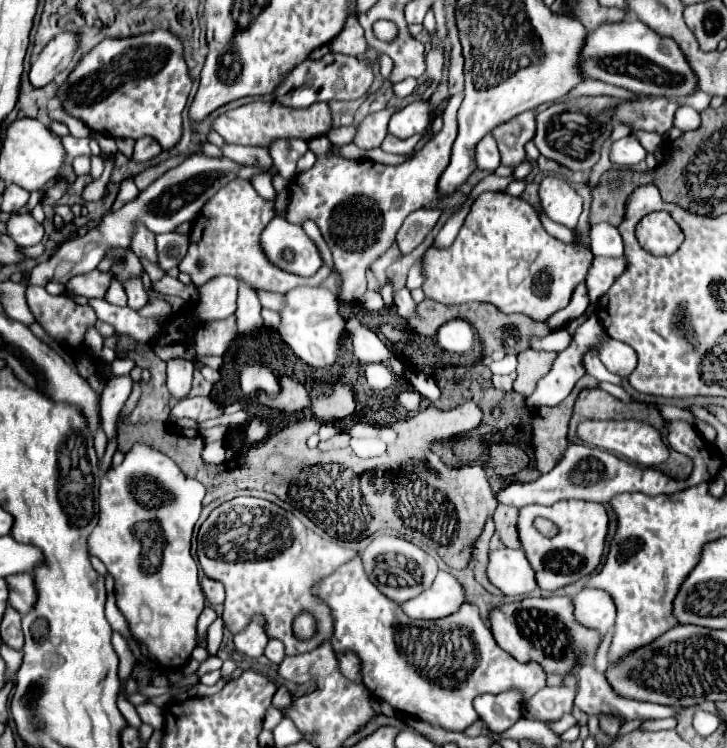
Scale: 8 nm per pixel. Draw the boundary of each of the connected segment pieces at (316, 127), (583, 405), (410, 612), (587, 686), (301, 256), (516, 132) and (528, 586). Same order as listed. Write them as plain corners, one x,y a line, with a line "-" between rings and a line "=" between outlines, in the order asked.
259,100
251,102
233,110
227,110
213,122
213,130
223,136
229,144
241,144
241,146
267,146
273,142
273,138
301,138
301,140
313,140
319,136
325,136
331,128
331,110
325,102
315,102
307,108
291,108
283,106
273,100
=
599,388
581,390
581,394
577,396
567,440
569,442
579,442
575,430
577,430
577,424
583,422
583,420
617,420
617,418
633,418
633,420
649,422
651,426
661,430
663,440
668,444
667,421
655,406
641,404
641,402
623,404
621,400
617,400
615,396
611,396
611,394
607,394
=
439,572
431,588
421,592
413,600
401,604
401,608
409,618
433,620
451,614
463,602
465,602
465,592
461,584
449,572
=
585,666
583,670
579,670
575,706
589,716
601,718
605,714
621,722
669,718
675,714
675,708
671,706
637,702
637,700
617,696
613,688
607,684
605,676
597,672
595,666
=
275,216
261,232
261,250
273,266
285,272
313,276
321,268
317,246
301,226
287,222
283,216
=
529,110
513,118
513,122
497,126
497,130
493,130
491,134
497,140
501,152
501,164
517,168
527,158
525,144
535,136
535,112
=
511,548
489,552
487,580
497,586
505,596
523,596
537,588
533,568
529,566
523,550

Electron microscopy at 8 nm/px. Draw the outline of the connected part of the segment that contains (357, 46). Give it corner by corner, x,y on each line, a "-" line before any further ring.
357,16
349,18
345,30
329,44
331,52
347,52
351,56
363,56
367,50
367,42
363,38
363,30
357,22

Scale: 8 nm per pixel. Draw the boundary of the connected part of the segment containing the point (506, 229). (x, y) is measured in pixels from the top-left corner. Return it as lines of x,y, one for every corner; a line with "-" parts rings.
483,192
473,202
455,242
442,250
431,246
423,255
423,292
447,306
489,302
505,314
519,312
541,320
569,304
573,286
585,278
591,260
585,244
571,246
549,236
525,200
501,192

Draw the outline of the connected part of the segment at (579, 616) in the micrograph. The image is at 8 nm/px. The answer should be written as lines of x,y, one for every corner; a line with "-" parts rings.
581,590
577,596
573,596
573,608
575,608
575,620
585,626
599,632
609,632
615,622
615,608
613,600
609,600
607,594
601,590

